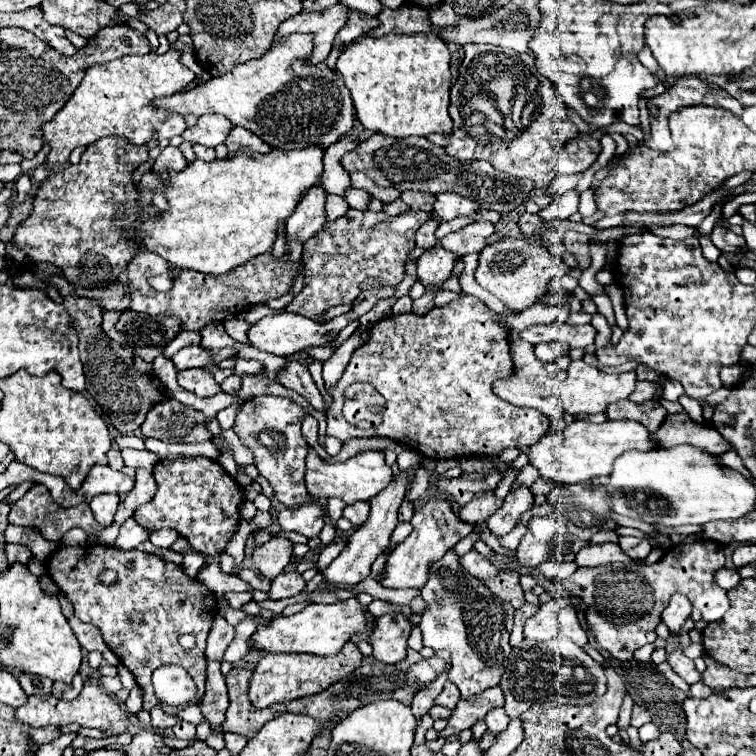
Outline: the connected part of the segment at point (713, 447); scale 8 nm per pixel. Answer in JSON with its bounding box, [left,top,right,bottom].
[651,412,731,454]

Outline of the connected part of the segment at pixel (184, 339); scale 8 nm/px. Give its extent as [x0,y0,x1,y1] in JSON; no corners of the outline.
[165,330,201,358]

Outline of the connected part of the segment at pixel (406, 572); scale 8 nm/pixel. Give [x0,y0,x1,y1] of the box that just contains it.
[379,498,473,590]

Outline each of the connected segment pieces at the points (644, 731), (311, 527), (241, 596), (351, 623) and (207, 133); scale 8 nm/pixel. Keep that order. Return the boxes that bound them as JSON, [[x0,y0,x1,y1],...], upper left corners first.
[[638,722,659,743],[277,502,325,538],[222,592,253,610],[251,598,367,656],[181,114,233,148]]

